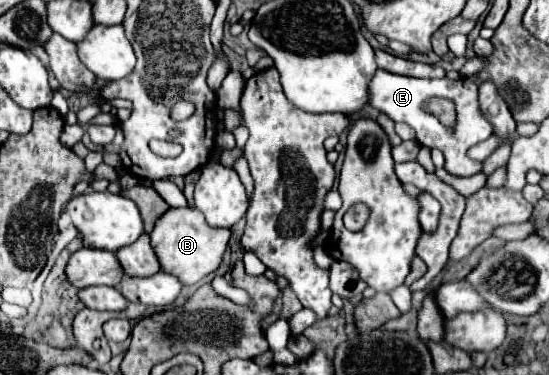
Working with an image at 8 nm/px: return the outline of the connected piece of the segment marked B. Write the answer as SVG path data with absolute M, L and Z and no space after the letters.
M192 207L182 209L168 209L162 219L154 225L152 233L152 247L162 263L162 269L174 277L178 277L184 285L194 285L202 281L206 275L212 275L222 265L224 253L228 249L230 231L228 229L212 229L204 221L204 215Z

